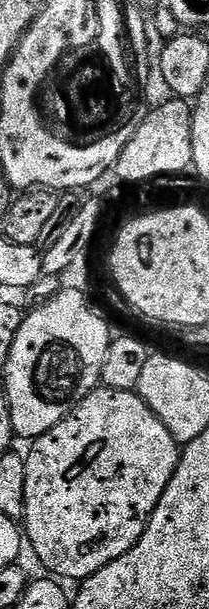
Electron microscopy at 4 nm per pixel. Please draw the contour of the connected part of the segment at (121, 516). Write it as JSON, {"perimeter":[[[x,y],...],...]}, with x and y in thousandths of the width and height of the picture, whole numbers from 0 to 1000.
{"perimeter":[[[469,634],[459,642],[440,642],[402,658],[368,663],[316,688],[282,691],[282,698],[263,698],[225,711],[191,714],[182,721],[153,722],[144,734],[158,736],[129,741],[120,755],[129,803],[120,805],[120,842],[110,847],[110,872],[129,880],[134,897],[139,892],[158,897],[182,921],[234,936],[220,939],[239,946],[287,947],[297,952],[368,951],[364,954],[431,951],[440,944],[474,941],[474,934],[531,928],[531,921],[589,915],[589,908],[608,908],[656,893],[856,764],[871,742],[837,718],[818,718],[818,711],[799,711],[799,698],[780,698],[780,691],[761,691],[761,685],[742,685],[732,673],[679,658],[651,642],[555,642],[493,634]]]}

